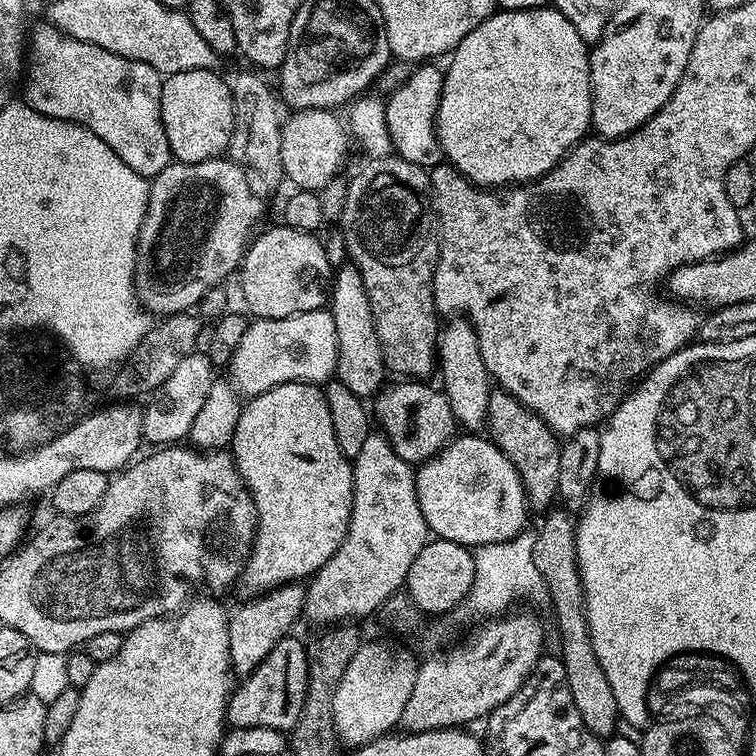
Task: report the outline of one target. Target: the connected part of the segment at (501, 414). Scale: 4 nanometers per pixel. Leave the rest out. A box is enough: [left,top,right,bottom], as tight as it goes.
[487,390,562,514]

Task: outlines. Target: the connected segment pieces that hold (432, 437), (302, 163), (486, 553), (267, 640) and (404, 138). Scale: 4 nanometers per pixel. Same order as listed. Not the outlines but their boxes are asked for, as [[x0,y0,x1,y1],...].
[[374,378,458,466],[282,108,350,192],[466,530,544,618],[228,582,305,678],[386,62,444,169]]

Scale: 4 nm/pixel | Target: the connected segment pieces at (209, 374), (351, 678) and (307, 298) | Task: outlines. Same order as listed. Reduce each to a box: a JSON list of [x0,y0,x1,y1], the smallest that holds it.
[[143,350,213,446],[334,640,419,748],[238,226,334,320]]

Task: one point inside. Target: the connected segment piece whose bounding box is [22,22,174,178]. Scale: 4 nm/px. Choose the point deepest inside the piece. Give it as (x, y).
(118, 98)

